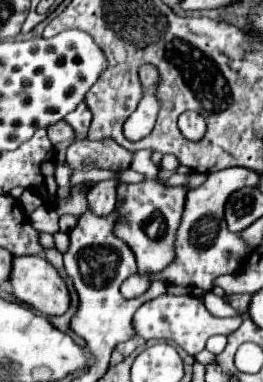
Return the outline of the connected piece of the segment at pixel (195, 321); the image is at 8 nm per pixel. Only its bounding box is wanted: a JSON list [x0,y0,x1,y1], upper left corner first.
[133,295,243,357]

